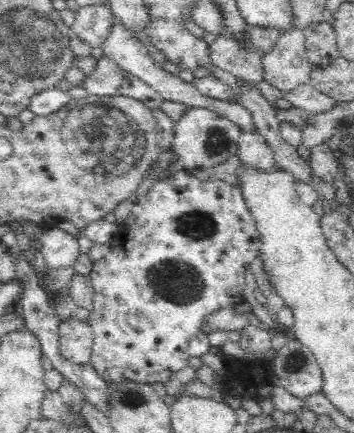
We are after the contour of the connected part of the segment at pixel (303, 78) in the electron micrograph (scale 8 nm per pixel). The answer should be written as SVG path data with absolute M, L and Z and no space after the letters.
M300 28L282 33L276 45L263 57L263 82L281 92L311 83L311 71L304 32Z

